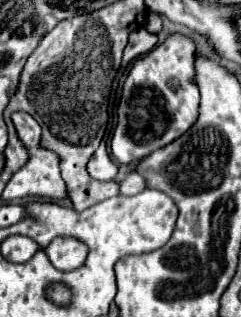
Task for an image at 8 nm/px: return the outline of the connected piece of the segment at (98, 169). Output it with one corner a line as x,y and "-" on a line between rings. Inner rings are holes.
103,138
98,152
90,160
90,176
96,176
96,180
114,180
118,174
118,164
110,158
107,150
107,139

